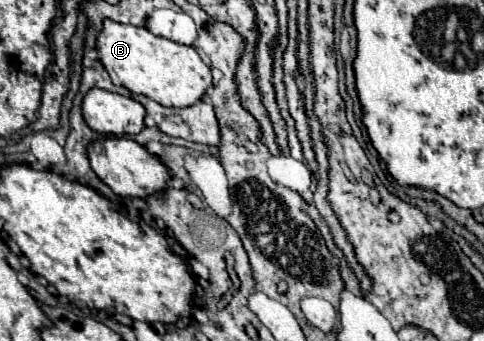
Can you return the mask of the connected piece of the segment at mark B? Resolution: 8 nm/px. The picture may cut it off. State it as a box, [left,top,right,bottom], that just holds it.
[96,18,212,106]

